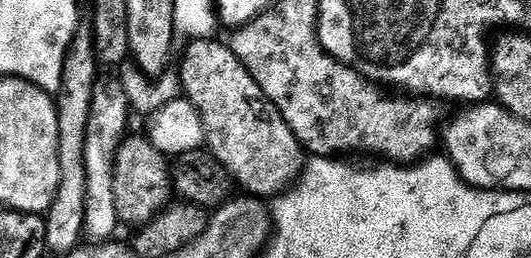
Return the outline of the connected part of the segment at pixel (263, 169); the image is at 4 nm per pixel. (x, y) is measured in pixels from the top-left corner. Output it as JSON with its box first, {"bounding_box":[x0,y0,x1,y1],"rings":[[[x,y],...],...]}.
{"bounding_box":[178,39,306,198],"rings":[[[219,39],[192,40],[184,52],[184,61],[180,64],[178,84],[183,95],[191,100],[204,123],[204,134],[207,147],[213,156],[222,162],[222,166],[237,185],[245,188],[245,193],[256,198],[275,198],[295,185],[304,170],[306,152],[300,139],[290,130],[290,126],[282,118],[282,114],[262,94],[258,82],[242,66],[242,62],[232,53],[227,43],[219,44]]]}

